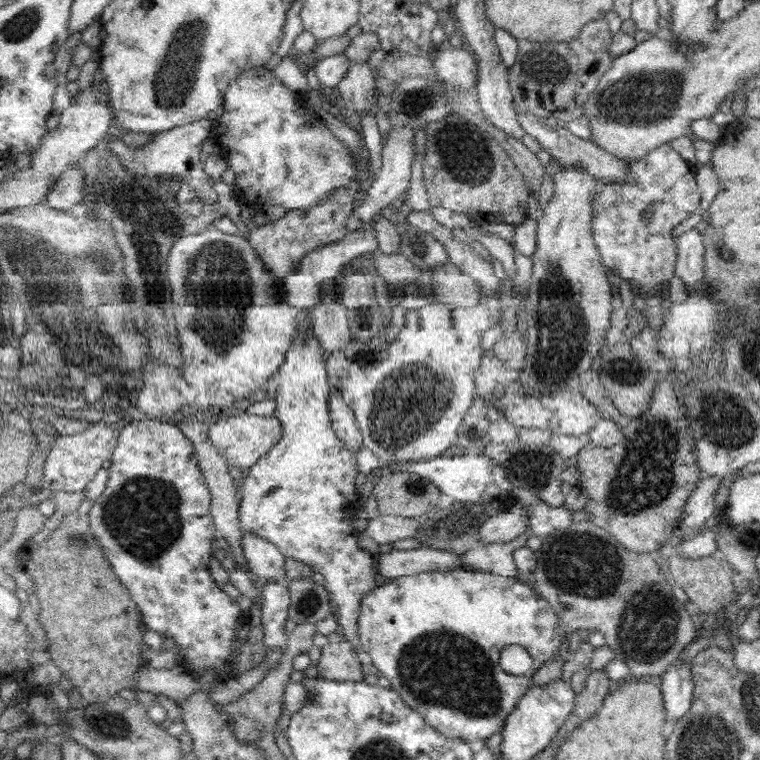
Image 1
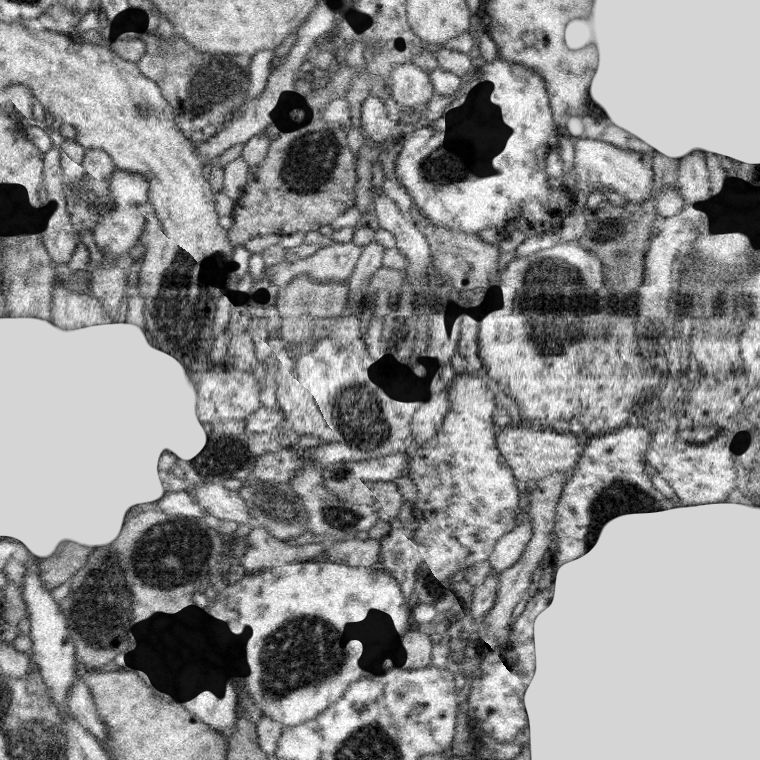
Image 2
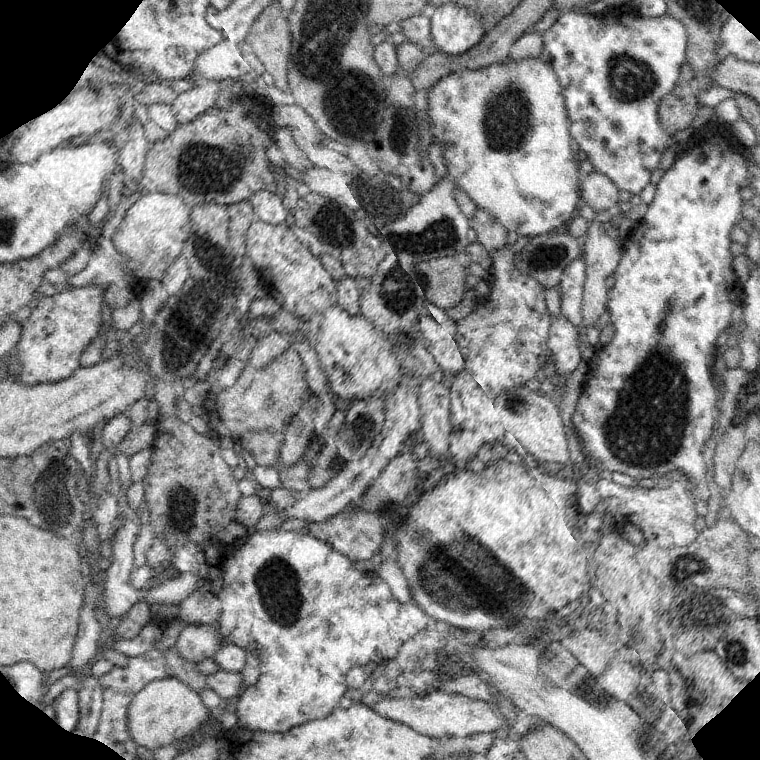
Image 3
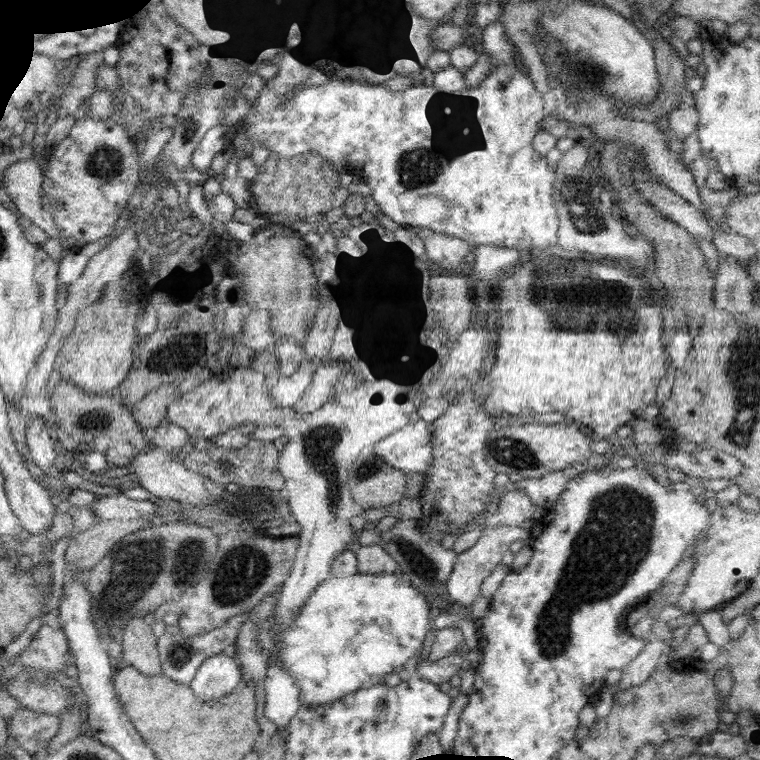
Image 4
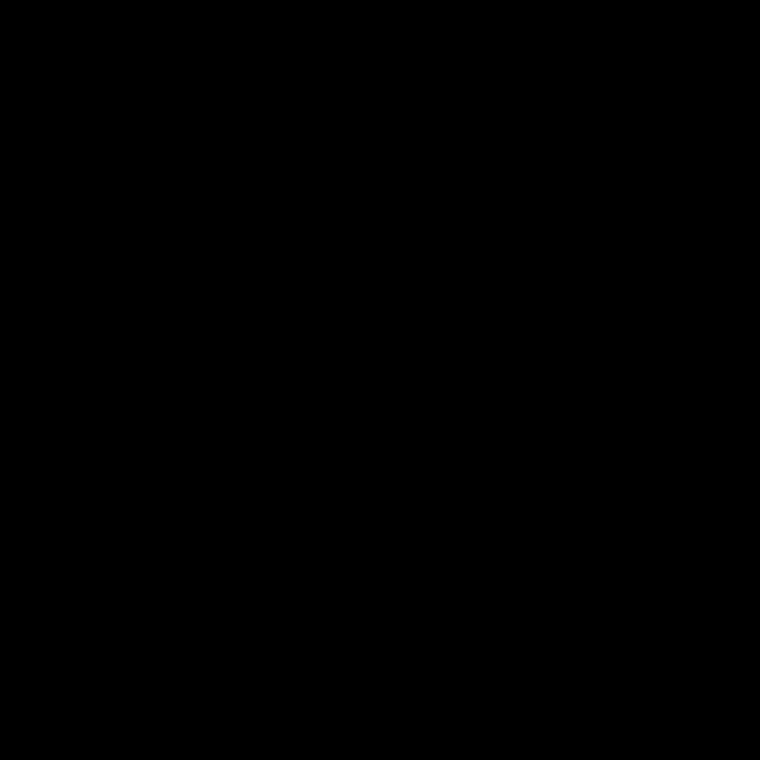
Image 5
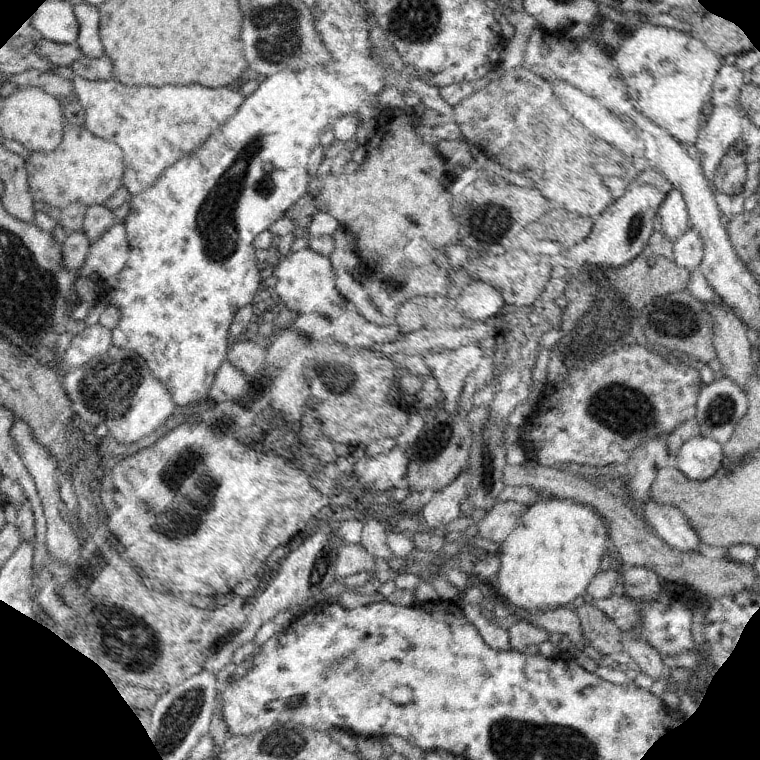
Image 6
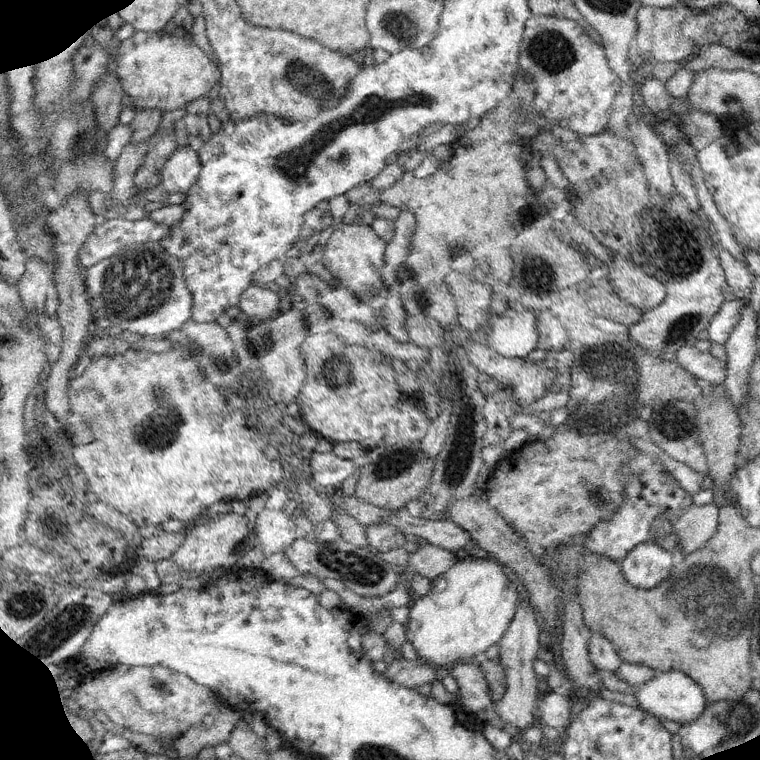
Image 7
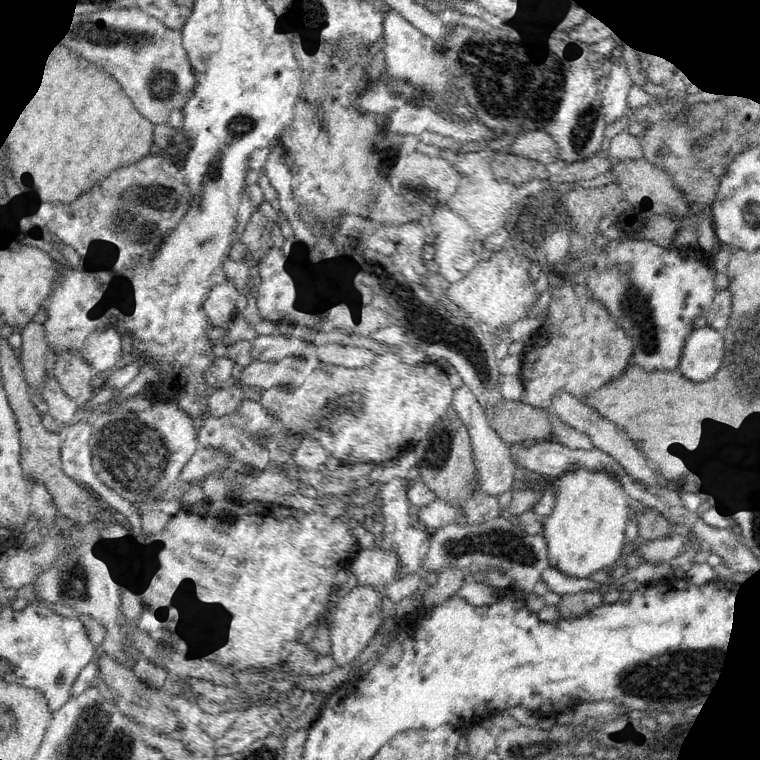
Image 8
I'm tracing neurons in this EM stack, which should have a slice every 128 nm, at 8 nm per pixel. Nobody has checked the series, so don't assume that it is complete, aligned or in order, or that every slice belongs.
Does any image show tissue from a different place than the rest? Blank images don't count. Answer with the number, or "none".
none

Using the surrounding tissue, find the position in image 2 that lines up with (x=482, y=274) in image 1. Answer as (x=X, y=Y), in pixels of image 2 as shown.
(x=286, y=284)

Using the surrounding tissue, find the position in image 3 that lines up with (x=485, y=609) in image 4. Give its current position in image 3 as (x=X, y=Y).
(x=605, y=270)

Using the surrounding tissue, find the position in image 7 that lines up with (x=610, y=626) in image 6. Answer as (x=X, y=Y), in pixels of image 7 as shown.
(x=504, y=693)

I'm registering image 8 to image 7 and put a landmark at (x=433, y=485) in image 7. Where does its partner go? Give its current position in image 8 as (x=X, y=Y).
(x=488, y=427)

